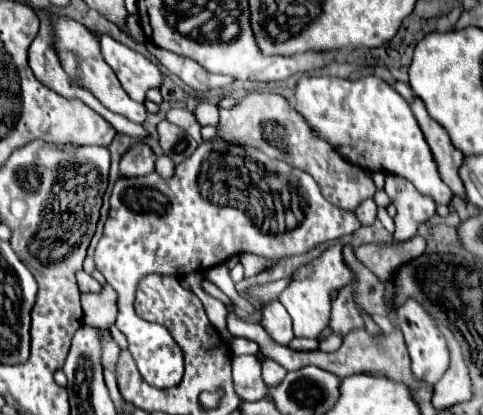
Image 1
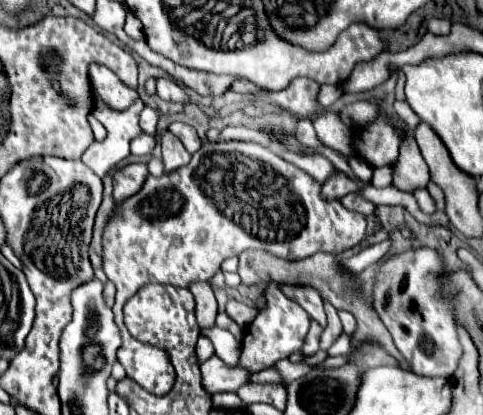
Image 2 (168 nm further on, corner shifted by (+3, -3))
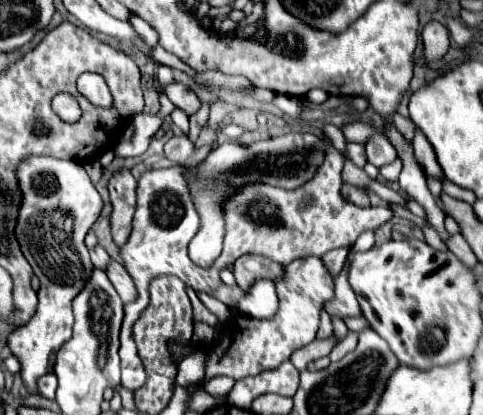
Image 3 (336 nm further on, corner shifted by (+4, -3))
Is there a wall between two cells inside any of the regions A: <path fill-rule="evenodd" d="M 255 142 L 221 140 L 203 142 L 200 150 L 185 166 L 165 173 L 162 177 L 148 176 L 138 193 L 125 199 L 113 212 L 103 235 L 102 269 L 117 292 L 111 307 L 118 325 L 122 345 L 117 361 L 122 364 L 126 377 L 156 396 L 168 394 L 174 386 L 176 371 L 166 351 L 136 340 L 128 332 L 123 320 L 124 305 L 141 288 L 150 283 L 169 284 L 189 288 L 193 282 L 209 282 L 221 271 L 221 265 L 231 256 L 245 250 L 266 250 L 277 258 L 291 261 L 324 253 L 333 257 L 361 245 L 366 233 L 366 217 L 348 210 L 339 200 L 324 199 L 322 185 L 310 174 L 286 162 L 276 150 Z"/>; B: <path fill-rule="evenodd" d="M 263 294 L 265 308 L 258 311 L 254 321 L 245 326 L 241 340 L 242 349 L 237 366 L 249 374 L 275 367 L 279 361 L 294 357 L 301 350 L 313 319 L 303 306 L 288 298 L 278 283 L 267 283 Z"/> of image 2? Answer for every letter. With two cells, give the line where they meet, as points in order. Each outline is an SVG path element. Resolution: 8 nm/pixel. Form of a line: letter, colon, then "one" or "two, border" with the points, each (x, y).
A: one
B: one

